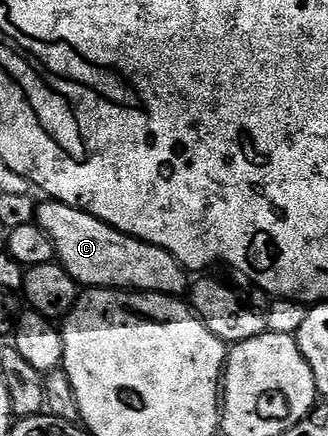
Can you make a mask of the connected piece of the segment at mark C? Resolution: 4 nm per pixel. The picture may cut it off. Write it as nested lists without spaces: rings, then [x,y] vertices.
[[[43,200],[38,203],[35,222],[46,232],[49,240],[53,240],[55,257],[59,265],[65,268],[65,272],[69,272],[69,276],[73,276],[73,280],[78,282],[80,287],[110,288],[172,296],[183,296],[188,293],[188,271],[183,269],[182,264],[172,254],[165,252],[165,248],[122,234],[117,228],[113,228],[108,222],[102,222],[100,218],[95,218],[92,214],[86,214],[85,211],[73,208],[64,202]]]

